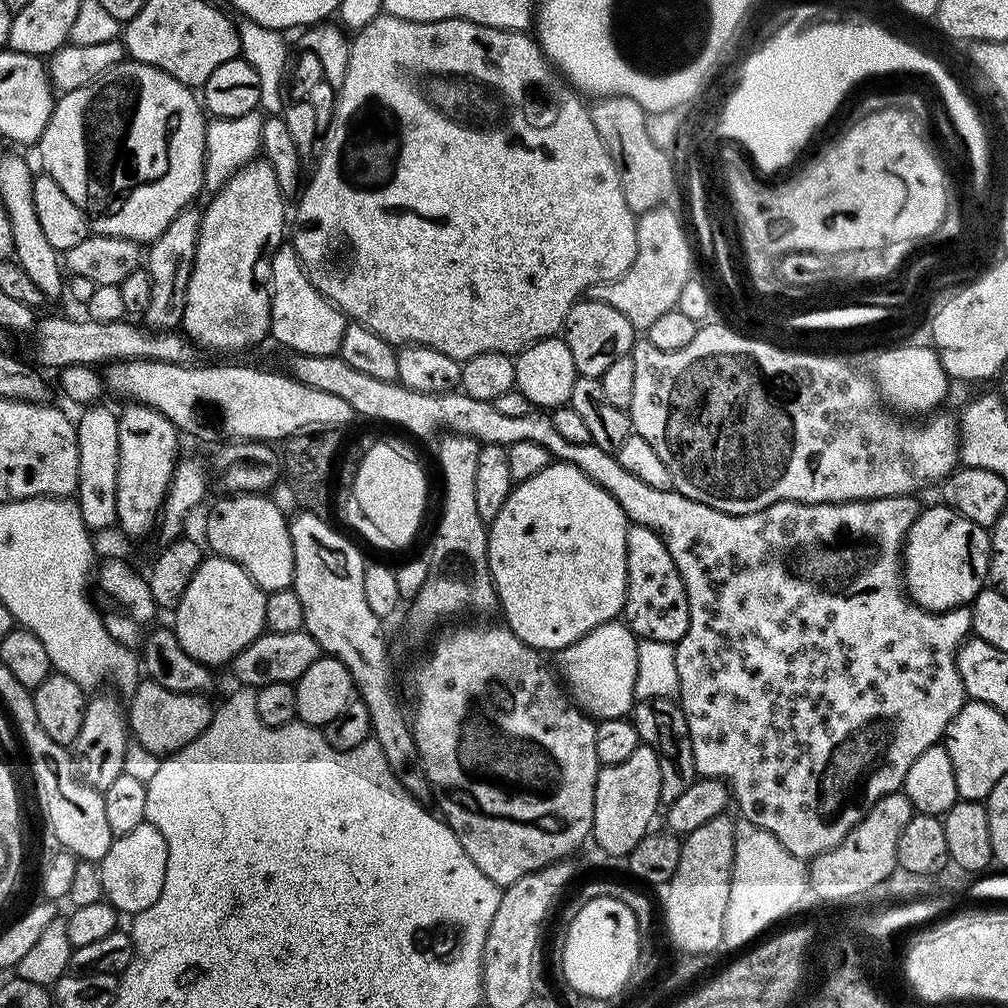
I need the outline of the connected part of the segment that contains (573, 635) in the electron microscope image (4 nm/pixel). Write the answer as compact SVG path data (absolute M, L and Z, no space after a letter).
M553 462L546 470L534 474L534 478L521 480L508 493L502 510L490 521L488 528L488 565L492 571L492 581L496 587L496 599L499 611L504 611L503 619L506 626L519 638L523 644L543 650L545 653L559 653L561 648L570 646L578 638L585 636L590 630L594 630L600 624L615 621L621 615L624 607L624 598L628 594L628 559L626 558L626 534L630 527L630 521L624 511L618 506L614 497L599 488L578 466Z

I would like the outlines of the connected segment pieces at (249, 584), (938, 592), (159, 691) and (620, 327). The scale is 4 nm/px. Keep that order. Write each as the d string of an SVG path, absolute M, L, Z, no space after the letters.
M209 555L198 566L194 578L190 578L190 586L186 586L186 594L182 594L182 602L174 610L174 616L176 616L174 631L182 650L186 650L190 658L203 664L227 665L243 648L250 646L250 642L254 642L265 631L267 601L268 597L264 589L253 582L250 574L242 570L242 566L238 566L232 560L227 560L225 556Z
M948 506L928 508L908 525L902 545L902 580L906 592L921 608L929 612L946 612L971 605L981 588L985 587L992 566L992 538L989 529L976 525L970 518L960 515Z
M141 679L127 697L128 704L126 700L126 719L131 739L161 758L182 750L194 742L206 726L210 726L214 704L208 698L198 692L166 690L166 686L158 686L153 680Z
M581 299L572 305L566 314L562 329L562 339L566 346L570 346L570 354L574 354L574 366L581 376L599 378L606 366L620 356L627 356L632 351L634 343L634 329L632 323L616 307L608 303L607 299Z

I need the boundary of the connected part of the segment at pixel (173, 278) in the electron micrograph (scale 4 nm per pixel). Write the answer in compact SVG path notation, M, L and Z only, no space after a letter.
M177 218L159 236L146 252L146 271L152 277L152 301L146 313L147 327L152 330L176 330L181 327L188 277L195 258L196 239L199 238L200 220Z

